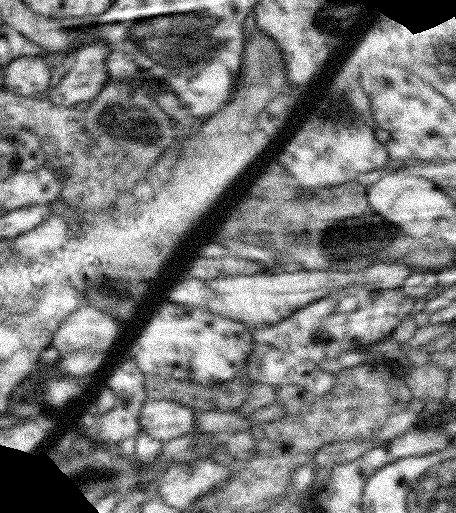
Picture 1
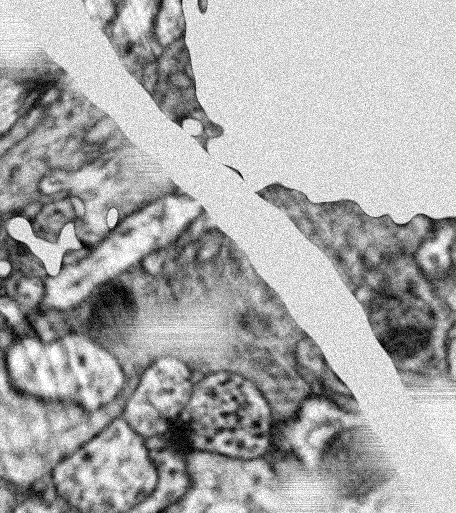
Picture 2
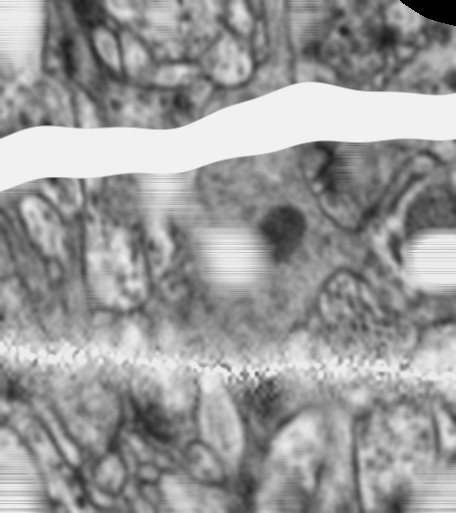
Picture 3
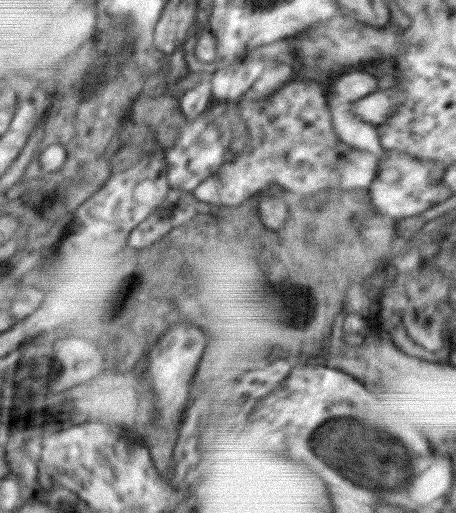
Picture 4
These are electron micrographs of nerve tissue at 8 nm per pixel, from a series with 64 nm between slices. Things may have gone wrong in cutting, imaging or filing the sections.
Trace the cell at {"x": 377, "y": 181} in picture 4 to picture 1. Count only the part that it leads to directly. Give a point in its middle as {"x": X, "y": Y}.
{"x": 36, "y": 243}

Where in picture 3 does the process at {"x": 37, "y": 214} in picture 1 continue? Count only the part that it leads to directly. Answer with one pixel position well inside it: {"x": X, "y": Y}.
{"x": 239, "y": 16}

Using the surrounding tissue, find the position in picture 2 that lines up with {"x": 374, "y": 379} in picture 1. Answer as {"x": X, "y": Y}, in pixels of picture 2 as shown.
{"x": 8, "y": 204}

